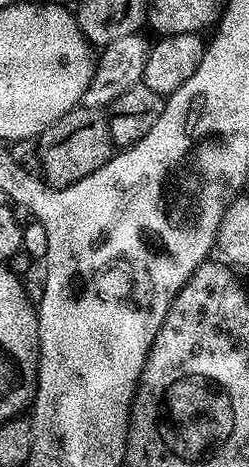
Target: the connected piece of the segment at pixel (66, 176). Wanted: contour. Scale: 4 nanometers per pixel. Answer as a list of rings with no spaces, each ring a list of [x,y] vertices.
[[[83,105],[54,121],[54,125],[38,137],[38,167],[41,167],[42,178],[49,187],[69,187],[82,181],[82,177],[90,177],[90,173],[102,169],[113,154],[114,144],[107,118],[99,110]]]

